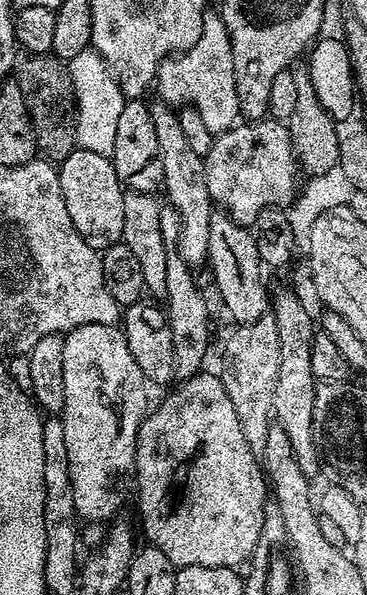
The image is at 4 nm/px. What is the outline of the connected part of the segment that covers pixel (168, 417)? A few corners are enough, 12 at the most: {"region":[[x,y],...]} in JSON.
{"region":[[214,372],[144,416],[133,489],[177,567],[235,569],[269,483]]}

